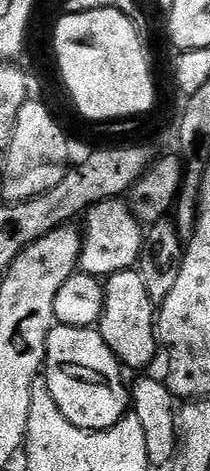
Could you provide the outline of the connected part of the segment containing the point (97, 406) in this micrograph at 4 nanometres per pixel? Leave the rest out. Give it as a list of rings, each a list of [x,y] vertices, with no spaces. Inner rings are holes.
[[[59,323],[52,326],[50,335],[46,339],[42,380],[48,385],[50,395],[54,395],[58,411],[62,411],[62,415],[66,415],[66,419],[70,419],[74,427],[102,431],[114,427],[124,418],[130,409],[130,389],[127,384],[124,386],[123,375],[125,376],[119,359],[114,355],[114,351],[110,351],[106,339],[102,339],[99,328],[70,327]]]

